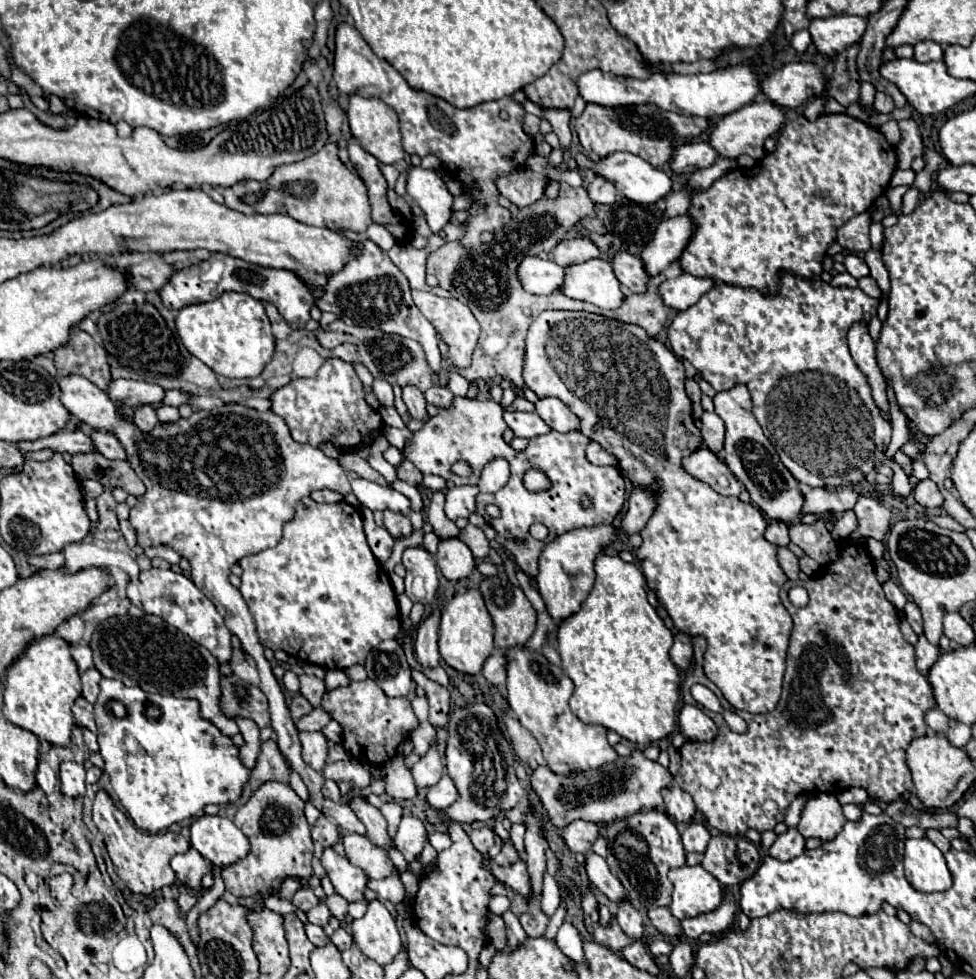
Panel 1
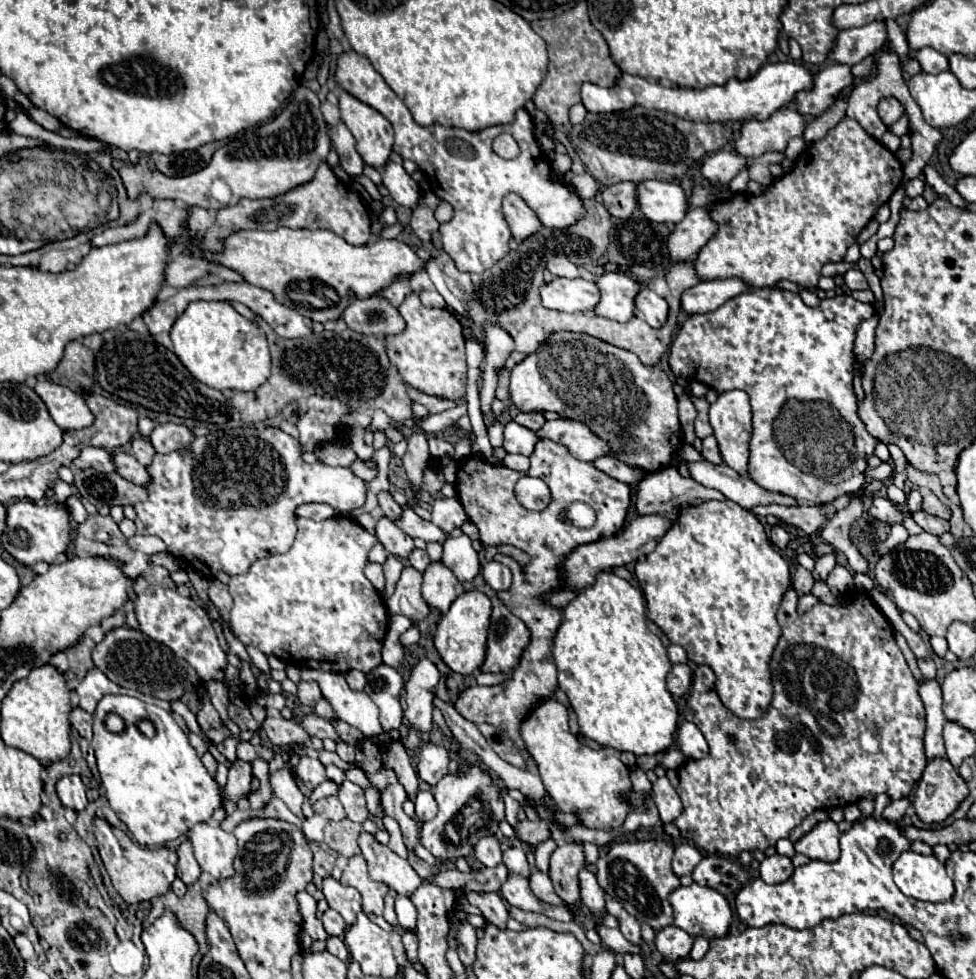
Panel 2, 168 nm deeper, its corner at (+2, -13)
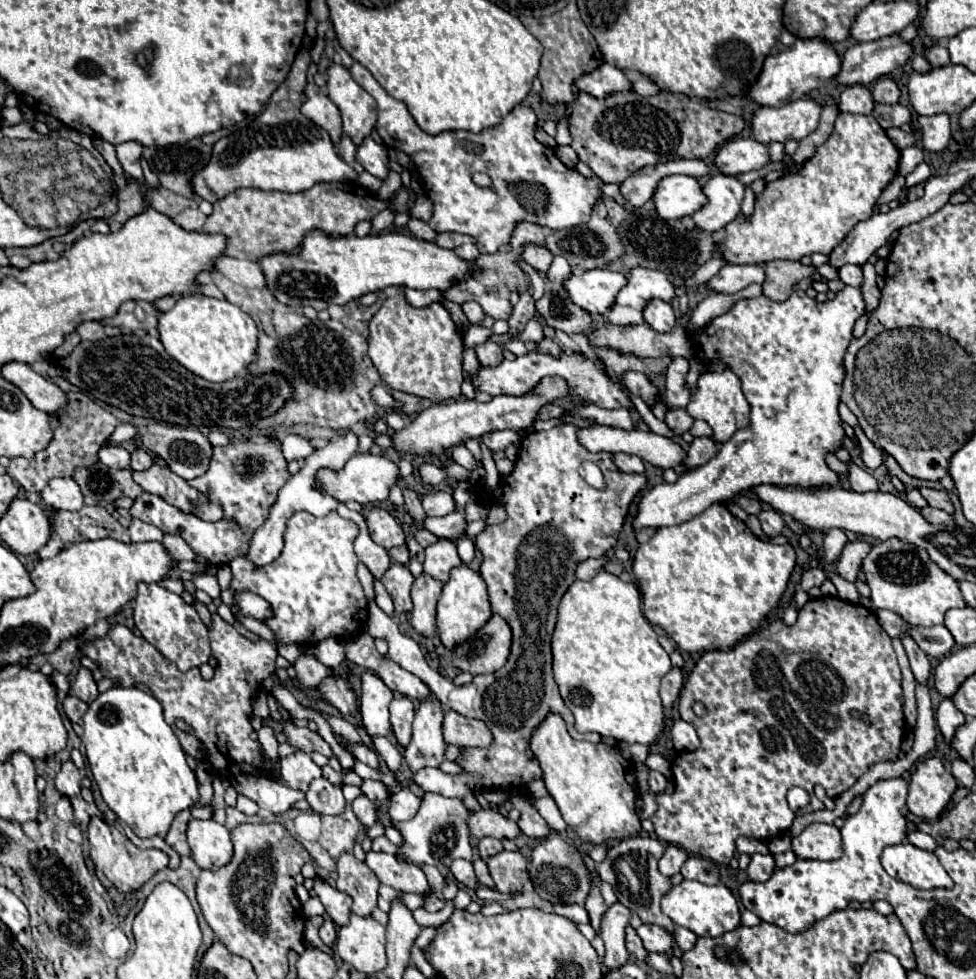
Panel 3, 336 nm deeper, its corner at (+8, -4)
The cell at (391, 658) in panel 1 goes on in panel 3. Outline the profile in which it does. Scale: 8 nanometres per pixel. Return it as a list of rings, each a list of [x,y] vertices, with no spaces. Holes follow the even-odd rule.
[[[365,672],[361,676],[361,720],[363,728],[369,736],[387,736],[391,732],[389,722],[389,702],[393,700],[391,690],[383,684],[381,678],[377,678],[373,672]]]

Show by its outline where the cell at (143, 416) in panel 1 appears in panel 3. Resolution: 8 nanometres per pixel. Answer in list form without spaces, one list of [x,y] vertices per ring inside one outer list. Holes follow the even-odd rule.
[[[135,450],[135,452],[133,452],[133,458],[131,458],[131,470],[143,472],[143,470],[149,470],[151,464],[153,464],[153,460],[151,460],[149,452],[145,452],[145,450]]]

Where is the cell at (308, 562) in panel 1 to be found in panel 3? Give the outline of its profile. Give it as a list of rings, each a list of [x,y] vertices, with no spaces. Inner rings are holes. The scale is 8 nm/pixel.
[[[295,512],[287,522],[285,548],[273,564],[255,568],[245,556],[231,562],[231,590],[253,590],[271,604],[275,616],[265,624],[277,634],[281,644],[311,642],[315,646],[329,636],[351,640],[367,624],[367,598],[357,578],[359,560],[353,552],[357,534],[357,524],[341,518],[337,512],[329,512],[323,518]]]

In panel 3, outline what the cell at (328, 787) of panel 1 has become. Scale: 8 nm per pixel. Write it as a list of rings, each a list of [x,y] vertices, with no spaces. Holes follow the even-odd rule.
[[[317,778],[315,782],[311,782],[305,798],[317,814],[335,816],[345,810],[345,798],[341,786],[331,784],[327,778]]]

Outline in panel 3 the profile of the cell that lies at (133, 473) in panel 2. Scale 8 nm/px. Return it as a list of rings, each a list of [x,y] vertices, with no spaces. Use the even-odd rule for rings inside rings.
[[[153,464],[145,472],[133,472],[133,478],[145,492],[163,498],[185,514],[195,514],[205,522],[217,522],[219,518],[223,518],[221,506],[215,506],[215,502],[211,502],[207,494],[189,486],[187,480],[173,474],[167,466]]]

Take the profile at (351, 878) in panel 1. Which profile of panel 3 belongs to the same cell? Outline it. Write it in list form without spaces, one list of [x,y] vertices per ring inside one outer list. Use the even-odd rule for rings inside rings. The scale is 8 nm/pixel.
[[[315,878],[315,888],[313,888],[325,906],[325,914],[337,924],[337,926],[347,926],[349,914],[351,914],[351,898],[335,888],[331,888],[323,878]]]

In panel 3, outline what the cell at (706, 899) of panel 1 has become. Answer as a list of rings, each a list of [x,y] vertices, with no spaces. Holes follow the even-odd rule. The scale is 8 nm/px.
[[[683,880],[679,886],[673,886],[671,892],[663,896],[661,908],[663,914],[667,914],[677,926],[691,930],[697,936],[721,936],[741,924],[741,906],[735,894],[725,884],[705,886],[697,880]]]

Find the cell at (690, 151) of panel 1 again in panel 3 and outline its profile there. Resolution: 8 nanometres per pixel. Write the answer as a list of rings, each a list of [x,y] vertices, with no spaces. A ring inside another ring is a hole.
[[[755,138],[729,140],[719,148],[715,156],[715,166],[723,174],[731,174],[731,176],[759,170],[769,162],[771,162],[769,148]]]

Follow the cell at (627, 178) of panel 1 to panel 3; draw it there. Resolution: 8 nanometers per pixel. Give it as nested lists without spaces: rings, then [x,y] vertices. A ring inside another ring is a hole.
[[[667,176],[659,182],[659,188],[653,196],[657,212],[665,220],[679,220],[695,214],[707,204],[707,196],[697,178],[693,176]]]

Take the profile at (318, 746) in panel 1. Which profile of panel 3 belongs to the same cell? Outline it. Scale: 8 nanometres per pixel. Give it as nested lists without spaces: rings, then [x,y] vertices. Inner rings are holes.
[[[297,752],[293,756],[281,758],[281,778],[289,788],[305,792],[309,784],[319,776],[321,776],[321,768],[305,752]]]

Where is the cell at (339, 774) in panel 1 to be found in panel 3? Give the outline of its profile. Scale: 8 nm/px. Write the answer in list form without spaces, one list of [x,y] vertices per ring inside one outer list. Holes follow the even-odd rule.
[[[237,776],[231,780],[231,786],[273,814],[287,812],[297,800],[305,796],[301,790],[293,790],[279,780],[265,776]]]

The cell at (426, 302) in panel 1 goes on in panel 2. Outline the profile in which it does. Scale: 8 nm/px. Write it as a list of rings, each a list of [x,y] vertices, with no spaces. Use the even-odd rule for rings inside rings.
[[[409,295],[401,305],[399,313],[407,321],[407,329],[401,335],[385,337],[389,359],[399,369],[403,381],[427,395],[461,399],[467,387],[467,355],[463,325],[447,309],[425,307],[419,295]]]

